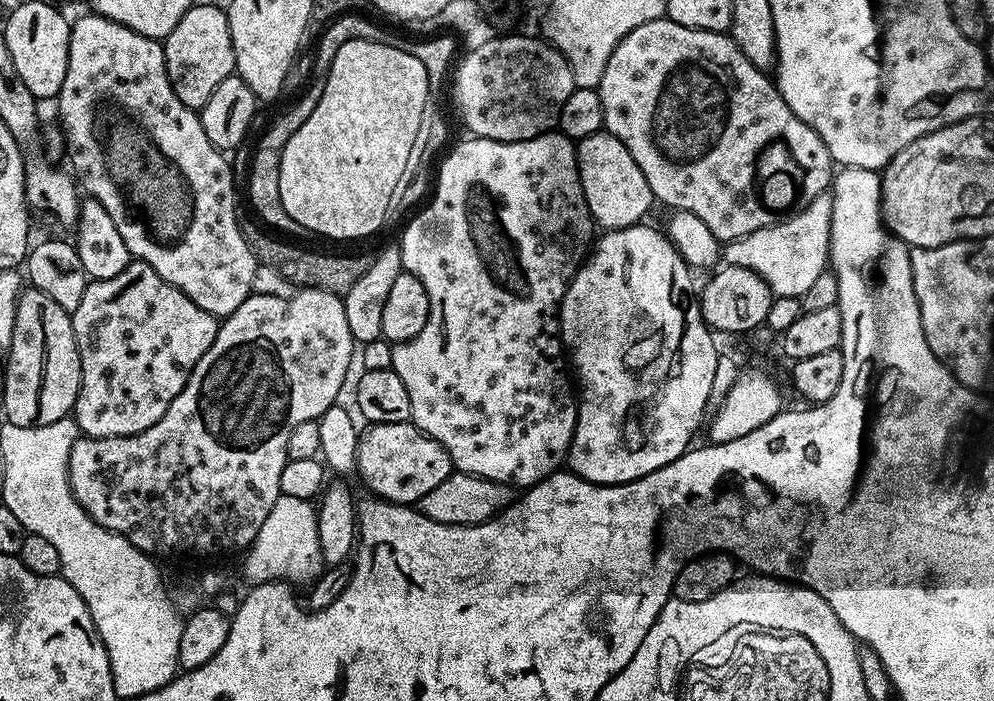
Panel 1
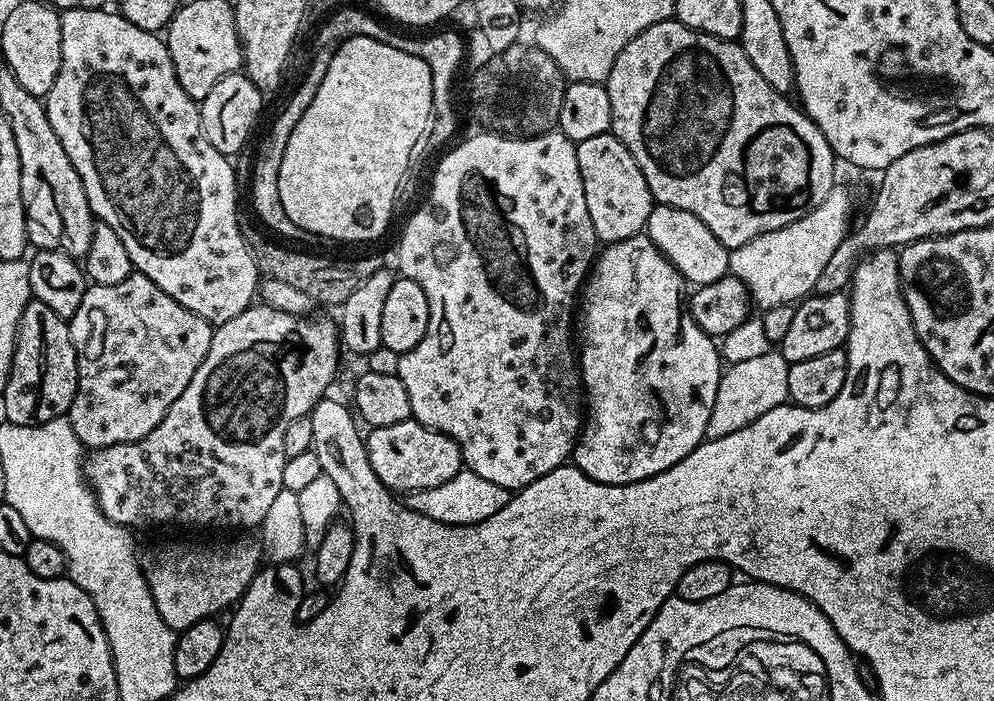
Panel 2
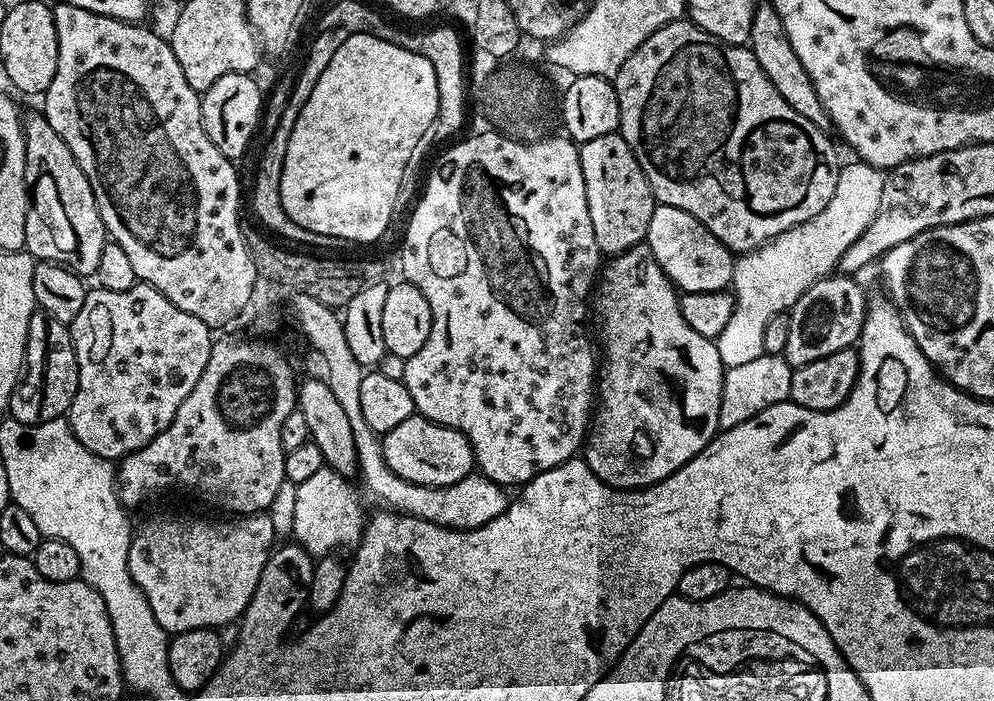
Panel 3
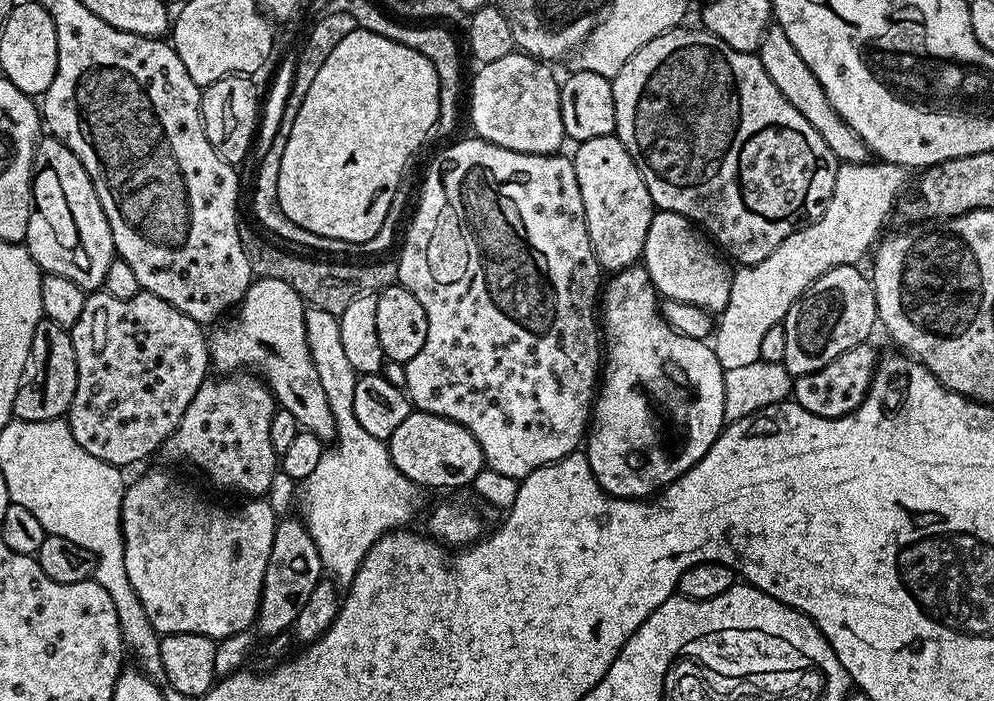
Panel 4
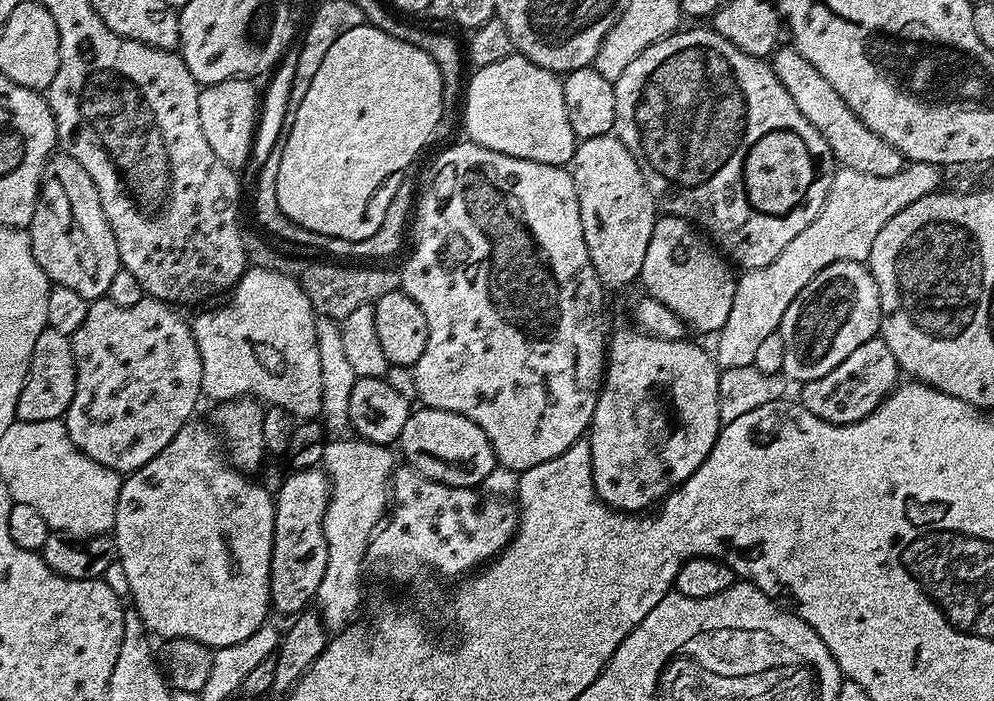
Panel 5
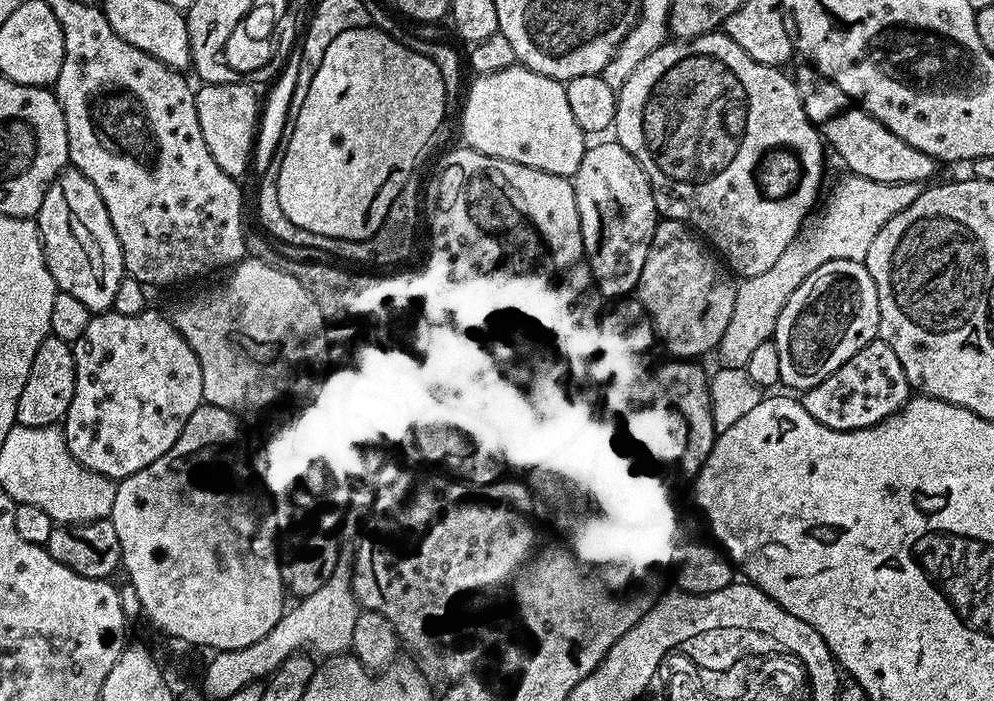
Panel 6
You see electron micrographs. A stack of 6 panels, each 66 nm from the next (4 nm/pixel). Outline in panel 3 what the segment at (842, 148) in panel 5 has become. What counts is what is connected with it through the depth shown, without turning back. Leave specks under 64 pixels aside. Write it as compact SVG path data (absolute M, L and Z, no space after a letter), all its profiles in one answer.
M757 3L754 10L754 26L750 28L747 47L751 48L754 58L758 58L758 66L762 66L774 90L778 90L778 94L782 94L782 98L790 102L790 107L798 110L802 118L810 118L814 126L831 133L833 131L832 120L826 114L822 102L818 102L814 82L810 82L810 74L806 74L806 66L802 66L798 54L794 54L794 46L790 46L790 38L786 38L786 30L782 26L782 18L778 18L778 10L774 10L772 3Z

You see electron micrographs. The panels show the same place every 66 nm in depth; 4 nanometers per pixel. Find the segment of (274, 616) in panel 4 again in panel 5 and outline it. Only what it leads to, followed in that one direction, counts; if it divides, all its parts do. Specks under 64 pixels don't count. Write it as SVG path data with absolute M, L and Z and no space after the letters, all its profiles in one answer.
M319 467L296 470L284 476L280 491L275 493L274 534L272 535L272 561L270 562L270 594L271 607L277 612L285 612L288 618L295 617L305 611L304 604L315 597L318 586L322 582L322 574L326 574L326 534L324 533L324 515L328 509L330 481Z

